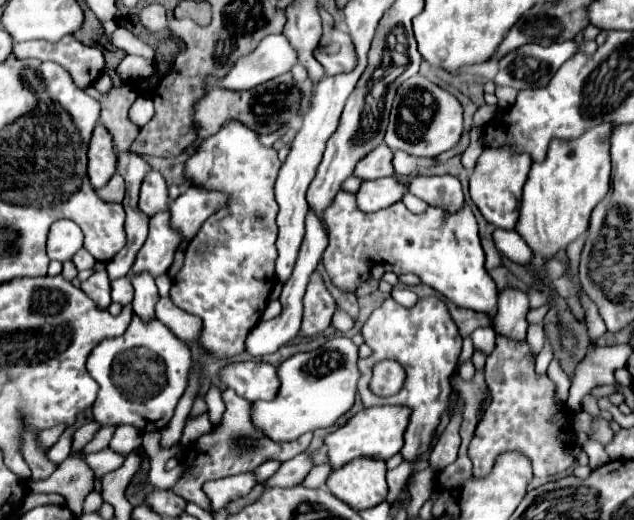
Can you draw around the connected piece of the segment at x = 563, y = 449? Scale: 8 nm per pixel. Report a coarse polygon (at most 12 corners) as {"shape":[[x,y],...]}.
{"shape":[[497,334],[475,476],[505,450],[539,478],[575,466],[565,406],[527,340]]}

